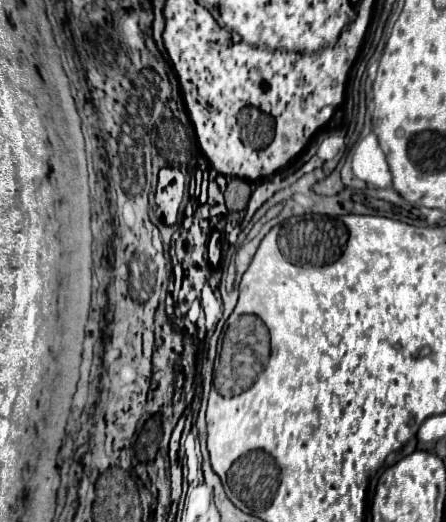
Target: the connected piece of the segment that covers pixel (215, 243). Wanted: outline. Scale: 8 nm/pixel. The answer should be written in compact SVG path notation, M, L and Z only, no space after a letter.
M214 229L208 240L208 262L212 270L216 270L220 266L221 262L221 244L220 244L220 232Z

